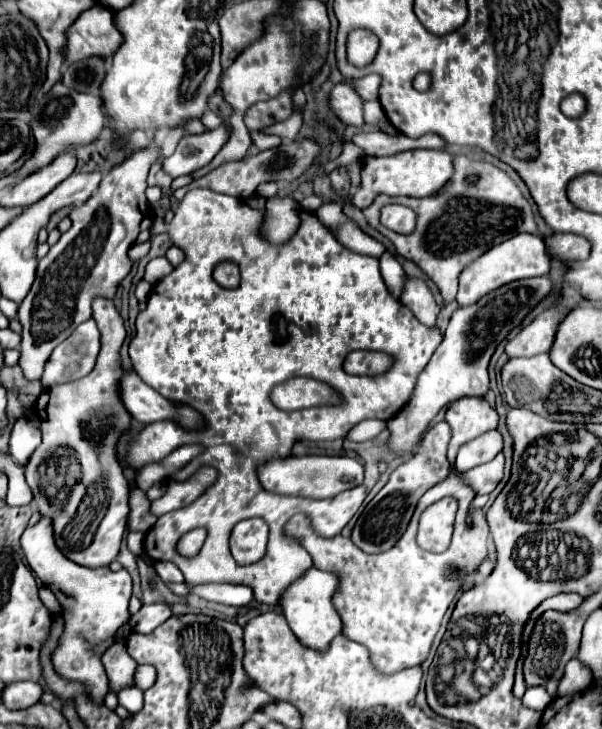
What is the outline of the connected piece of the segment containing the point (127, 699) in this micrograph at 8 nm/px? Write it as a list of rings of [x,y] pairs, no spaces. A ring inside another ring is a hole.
[[[129,685],[119,691],[119,705],[123,705],[129,713],[137,713],[143,705],[143,691],[135,685]]]

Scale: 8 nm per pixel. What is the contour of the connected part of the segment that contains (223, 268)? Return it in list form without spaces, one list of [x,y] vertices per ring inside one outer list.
[[[223,261],[219,263],[213,271],[213,278],[223,287],[237,287],[241,277],[239,277],[239,267],[233,265],[233,261]]]

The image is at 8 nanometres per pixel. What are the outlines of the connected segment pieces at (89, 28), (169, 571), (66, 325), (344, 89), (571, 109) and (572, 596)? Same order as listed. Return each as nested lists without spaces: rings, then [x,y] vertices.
[[[95,3],[91,9],[83,11],[67,29],[65,37],[65,65],[73,65],[89,57],[107,59],[123,43],[123,35],[115,27],[115,13],[105,9],[101,3]]]
[[[159,561],[159,563],[155,563],[155,571],[157,571],[157,575],[159,575],[159,579],[161,579],[163,583],[183,583],[183,581],[185,581],[183,573],[181,573],[181,571],[177,569],[177,565],[173,565],[173,563]]]
[[[151,143],[147,149],[133,153],[121,165],[113,167],[113,171],[103,177],[97,193],[89,201],[85,201],[81,207],[75,207],[69,213],[71,229],[67,233],[63,233],[61,239],[49,249],[49,253],[39,261],[35,283],[33,283],[29,295],[19,305],[19,321],[23,325],[21,345],[19,345],[19,349],[21,349],[19,365],[23,369],[25,379],[29,379],[29,381],[41,379],[45,361],[49,359],[51,351],[61,341],[65,341],[79,323],[91,319],[93,299],[95,297],[115,297],[119,283],[129,275],[133,261],[129,259],[127,251],[135,243],[137,235],[143,229],[149,229],[153,225],[153,213],[145,199],[145,189],[147,189],[145,179],[147,179],[151,163],[155,159],[159,159],[159,149]]]
[[[339,83],[333,87],[329,103],[335,111],[335,115],[351,125],[351,127],[363,127],[365,119],[363,119],[363,99],[361,95],[355,91],[355,87],[351,83]]]
[[[573,93],[573,95],[569,95],[569,97],[561,103],[561,111],[563,111],[567,117],[579,117],[579,115],[583,115],[583,111],[585,111],[585,99],[583,99],[579,93]]]
[[[559,593],[557,597],[551,597],[549,601],[543,601],[543,603],[535,609],[535,617],[537,617],[537,615],[543,615],[543,613],[549,611],[549,609],[567,613],[567,611],[577,609],[583,601],[585,601],[585,597],[579,595],[579,593]]]

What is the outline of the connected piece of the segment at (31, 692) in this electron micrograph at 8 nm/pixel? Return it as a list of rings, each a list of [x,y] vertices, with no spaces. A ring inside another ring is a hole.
[[[17,681],[13,685],[5,685],[3,689],[3,705],[11,709],[25,709],[41,701],[43,689],[39,683],[33,681]]]

